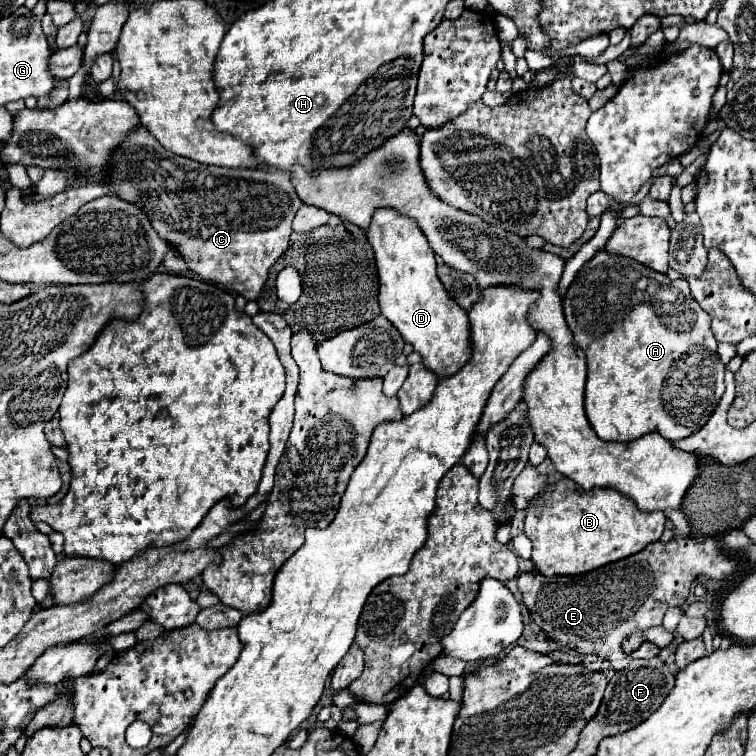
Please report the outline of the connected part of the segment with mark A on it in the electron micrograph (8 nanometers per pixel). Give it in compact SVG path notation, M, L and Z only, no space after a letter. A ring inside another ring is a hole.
M602 250L588 264L584 264L582 270L578 272L574 284L570 286L570 290L564 298L564 316L566 316L568 328L574 336L574 344L584 350L586 360L588 360L586 414L588 414L588 420L590 420L594 432L598 434L598 438L628 442L628 440L640 438L648 432L660 432L668 440L680 440L680 438L686 438L690 434L694 434L696 430L702 428L702 424L706 424L706 418L710 418L710 414L714 412L716 404L720 402L720 398L724 394L724 364L718 356L718 340L714 338L714 334L710 330L710 316L692 298L688 282L684 278L670 280L666 274L654 272L654 270L638 264L636 260L622 258L622 256L610 256Z

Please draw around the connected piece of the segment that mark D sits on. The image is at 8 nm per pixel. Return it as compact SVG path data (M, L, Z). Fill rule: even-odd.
M378 208L374 210L366 238L374 250L378 268L378 304L382 316L400 330L402 338L412 344L418 354L422 354L426 368L438 376L454 374L470 358L468 318L466 312L446 296L436 276L434 250L420 226L392 208Z

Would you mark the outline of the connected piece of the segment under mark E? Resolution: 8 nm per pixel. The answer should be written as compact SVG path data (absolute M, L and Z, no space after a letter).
M678 536L670 544L676 546L676 550L666 550L668 544L652 542L638 554L582 576L544 576L540 572L526 572L516 578L518 590L532 620L546 638L580 654L598 654L600 658L606 658L614 670L622 670L636 658L654 658L660 652L654 644L644 642L638 650L626 654L622 642L630 634L660 626L670 606L684 604L690 584L698 576L722 580L732 574L740 562L738 556L724 554L716 538L696 542L694 538Z

